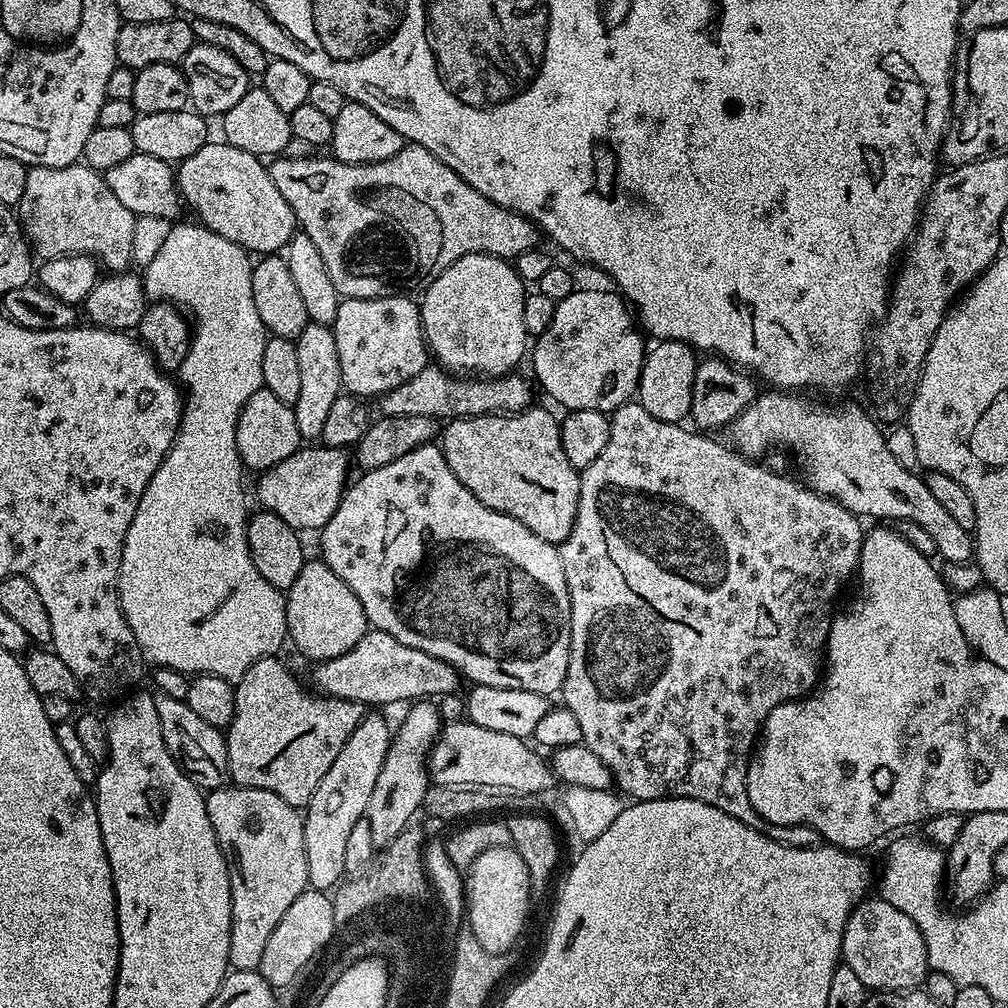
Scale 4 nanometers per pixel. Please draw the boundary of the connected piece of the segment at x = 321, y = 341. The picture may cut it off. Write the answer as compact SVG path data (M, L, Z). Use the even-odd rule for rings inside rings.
M311 322L304 327L302 334L296 337L295 341L302 387L294 411L301 437L305 441L312 442L322 434L322 426L326 426L326 417L334 398L338 398L342 394L340 367L338 366L338 346L334 342L334 334L329 325Z

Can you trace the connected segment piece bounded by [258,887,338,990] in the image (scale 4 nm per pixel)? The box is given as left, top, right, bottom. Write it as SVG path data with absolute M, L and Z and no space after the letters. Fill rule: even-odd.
M309 887L298 894L298 898L294 898L290 910L286 910L278 926L274 926L274 931L262 949L262 962L258 969L260 976L276 990L294 983L296 975L331 942L336 931L338 925L334 920L331 895L327 891Z

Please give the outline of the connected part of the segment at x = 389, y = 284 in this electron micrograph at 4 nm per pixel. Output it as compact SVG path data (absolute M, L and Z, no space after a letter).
M405 143L404 148L398 150L398 154L394 154L394 158L386 158L382 162L373 164L347 164L328 154L325 156L317 154L306 158L281 155L267 165L267 170L274 186L278 186L279 192L282 193L282 198L286 198L286 202L290 202L290 210L294 210L297 225L313 240L314 246L318 246L318 251L322 253L322 262L326 262L326 274L330 274L330 282L334 282L334 286L345 300L412 294L415 293L415 288L420 290L430 282L434 282L434 278L438 278L438 274L442 274L442 270L446 270L446 266L450 266L466 254L490 254L512 262L515 261L518 254L535 248L538 244L536 241L538 229L532 221L527 220L524 216L519 216L516 212L511 212L509 208L498 206L490 197L478 194L478 190L474 190L474 186L470 186L462 177L454 174L454 170L450 170L450 166L446 166L446 162L434 158L434 154L430 154L430 150L417 144Z

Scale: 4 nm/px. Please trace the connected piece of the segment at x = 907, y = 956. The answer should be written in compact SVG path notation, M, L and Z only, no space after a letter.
M879 898L861 900L849 914L842 938L842 960L862 978L865 988L880 992L919 989L930 971L922 930L898 906Z

